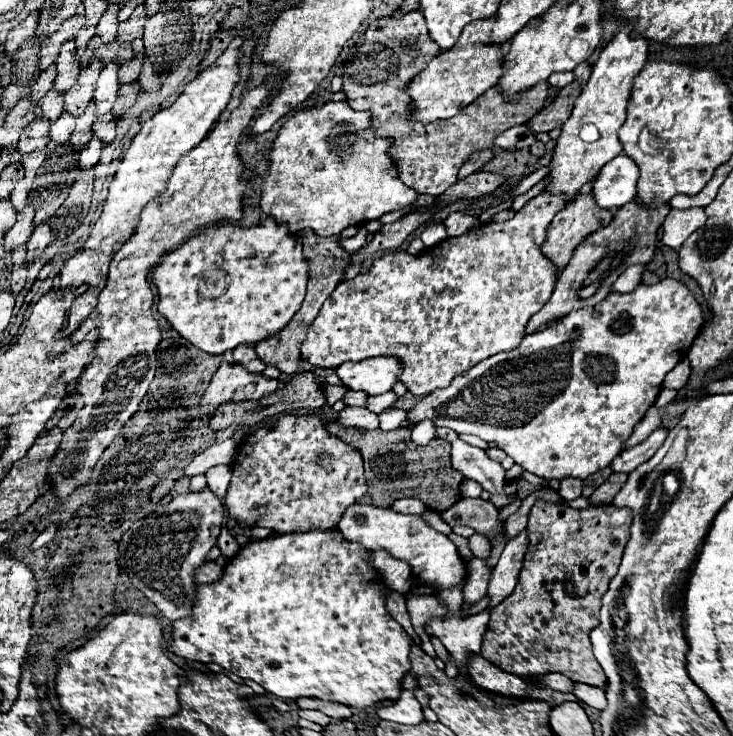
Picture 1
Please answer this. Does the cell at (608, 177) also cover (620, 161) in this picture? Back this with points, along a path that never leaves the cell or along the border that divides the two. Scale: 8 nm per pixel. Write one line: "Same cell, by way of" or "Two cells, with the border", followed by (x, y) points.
Same cell, by way of (611, 170)

